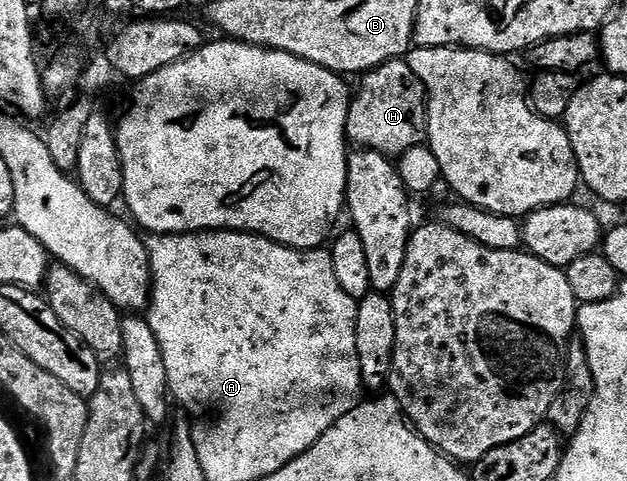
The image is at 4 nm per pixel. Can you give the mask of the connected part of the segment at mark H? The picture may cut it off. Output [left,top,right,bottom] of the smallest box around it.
[346,58,427,157]

